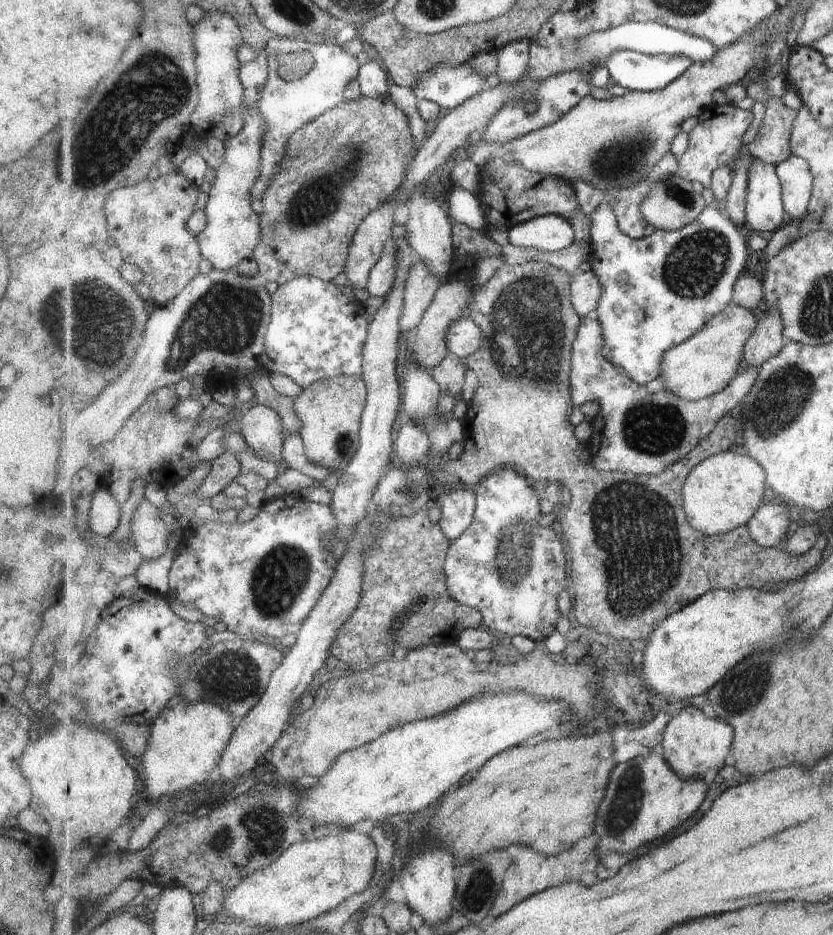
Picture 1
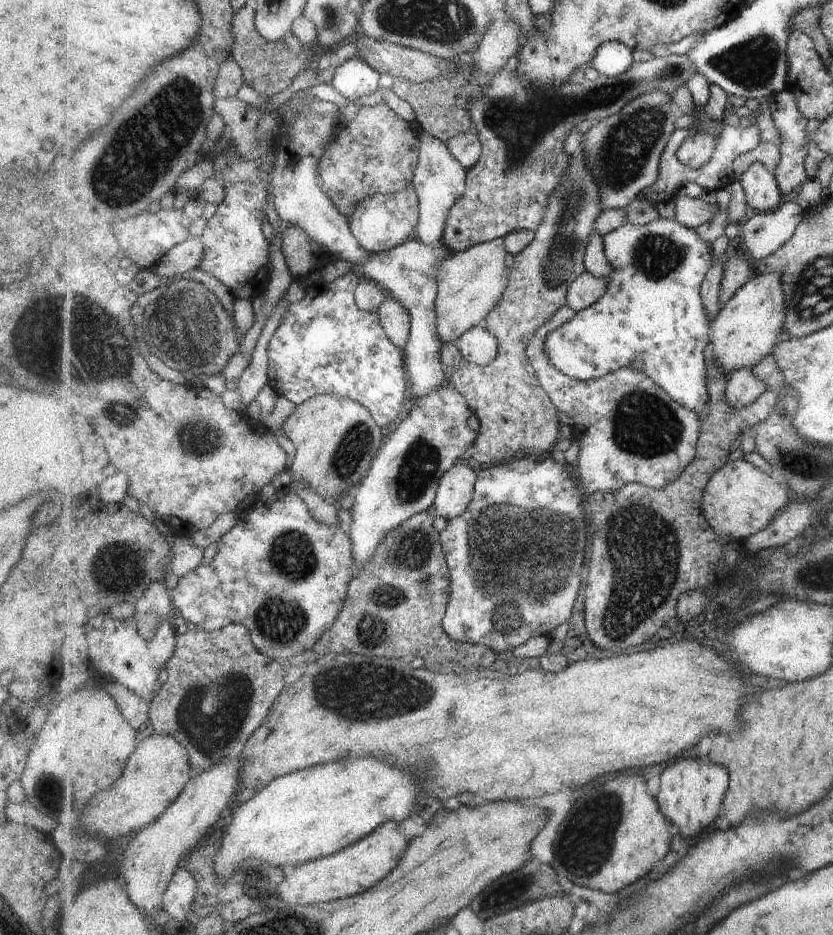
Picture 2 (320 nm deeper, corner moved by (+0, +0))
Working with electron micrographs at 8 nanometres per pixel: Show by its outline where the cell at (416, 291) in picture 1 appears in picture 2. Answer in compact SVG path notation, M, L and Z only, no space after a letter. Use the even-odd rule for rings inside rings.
M387 295L385 303L380 307L379 317L381 318L381 325L389 339L401 351L404 351L405 346L409 343L411 316L409 310L395 300L395 296Z

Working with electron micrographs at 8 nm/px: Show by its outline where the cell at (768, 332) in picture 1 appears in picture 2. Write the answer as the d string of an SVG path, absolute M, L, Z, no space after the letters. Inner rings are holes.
M743 369L730 374L727 388L727 404L731 408L745 408L756 402L765 392L769 381L759 377L757 369Z

